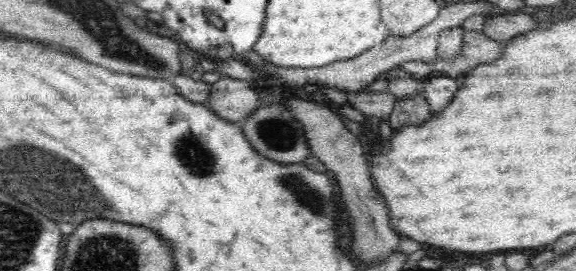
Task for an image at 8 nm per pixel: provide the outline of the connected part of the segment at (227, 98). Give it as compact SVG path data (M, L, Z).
M223 76L211 84L207 105L221 119L242 123L258 108L259 93L248 81Z

